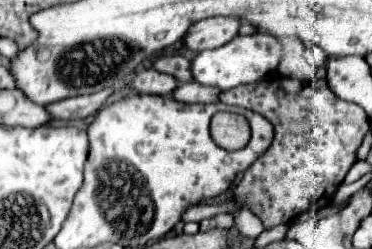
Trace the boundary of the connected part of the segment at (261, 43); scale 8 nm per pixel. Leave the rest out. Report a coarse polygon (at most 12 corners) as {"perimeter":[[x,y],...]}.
{"perimeter":[[266,32],[200,52],[194,80],[230,90],[276,70],[282,44]]}

